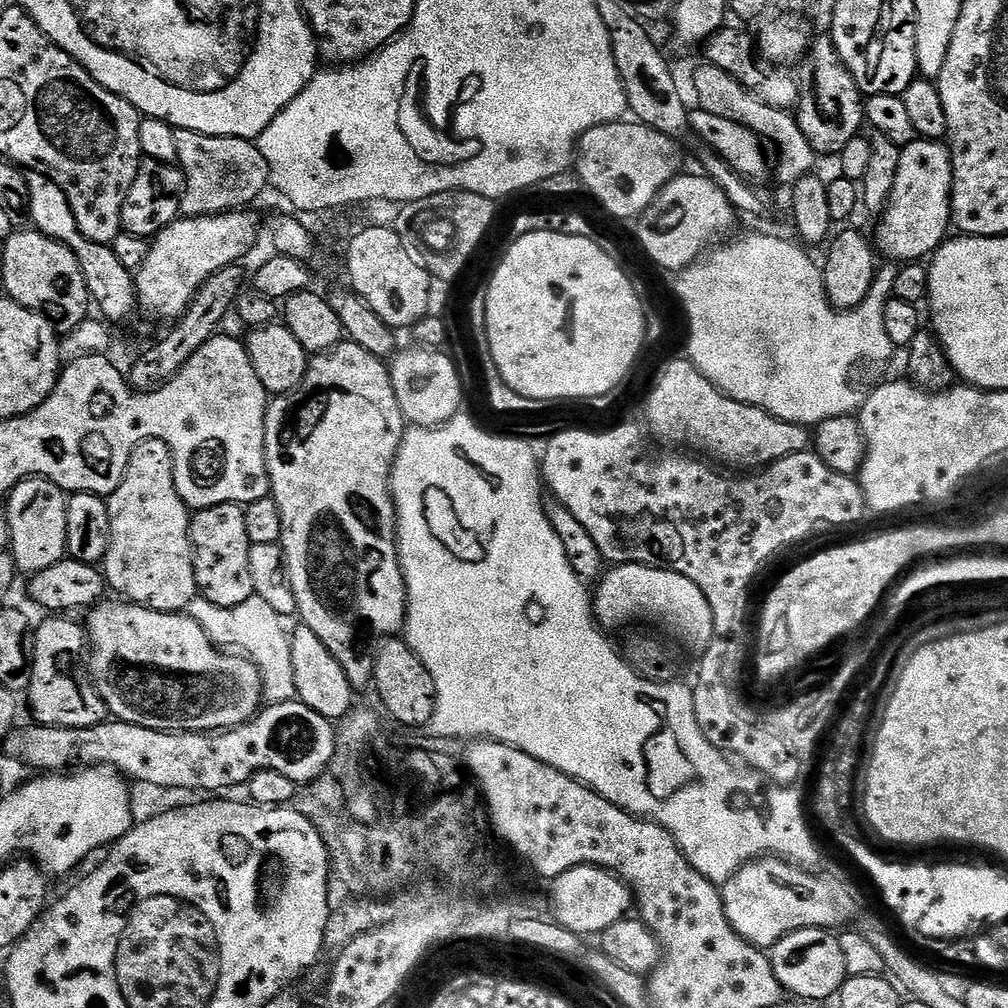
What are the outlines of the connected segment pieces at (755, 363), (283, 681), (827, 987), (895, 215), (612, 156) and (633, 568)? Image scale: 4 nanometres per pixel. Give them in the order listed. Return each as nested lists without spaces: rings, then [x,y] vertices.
[[[740,236],[737,240],[731,240],[713,247],[703,257],[704,260],[700,266],[688,272],[688,275],[684,276],[683,283],[680,283],[680,292],[683,292],[684,300],[687,300],[689,312],[692,312],[692,355],[696,358],[697,364],[700,364],[700,367],[708,376],[711,376],[712,380],[725,388],[725,391],[737,396],[738,402],[766,410],[774,418],[785,420],[791,424],[815,426],[830,418],[842,418],[859,413],[862,392],[856,389],[856,384],[852,381],[856,376],[856,371],[863,364],[884,364],[894,355],[890,337],[886,334],[886,322],[882,318],[882,314],[886,314],[886,302],[893,299],[894,278],[898,278],[900,268],[895,263],[885,263],[885,268],[883,265],[877,271],[874,282],[870,286],[870,294],[866,294],[863,302],[848,312],[841,312],[828,301],[821,265],[817,261],[815,264],[803,252],[805,249],[799,243],[796,243],[797,245],[791,244],[790,241],[783,240],[780,236]]]
[[[253,595],[239,606],[220,607],[214,606],[212,602],[204,597],[197,596],[192,600],[187,613],[206,630],[207,636],[217,647],[238,651],[252,661],[252,664],[259,670],[260,677],[263,679],[264,697],[269,703],[280,703],[297,697],[297,687],[294,685],[291,637],[288,635],[287,629],[285,628],[284,630],[283,624],[285,623],[282,617],[275,614],[274,610],[262,598]]]
[[[803,928],[782,938],[770,950],[772,969],[785,993],[804,1000],[828,1000],[839,993],[849,974],[839,935],[827,928]]]
[[[919,138],[903,145],[888,206],[879,217],[876,240],[874,236],[879,255],[888,256],[884,258],[892,262],[923,261],[944,243],[950,232],[951,219],[952,160],[948,157],[947,147],[934,140]]]
[[[613,122],[591,128],[580,138],[574,153],[574,172],[579,177],[583,191],[588,196],[600,197],[604,204],[608,204],[608,208],[612,208],[612,212],[620,212],[620,216],[628,216],[628,212],[640,212],[640,208],[652,200],[652,195],[662,191],[681,171],[677,141],[639,122],[624,123]]]
[[[618,564],[609,567],[600,577],[594,588],[594,611],[596,622],[601,628],[624,628],[632,624],[641,616],[644,620],[653,620],[656,624],[665,624],[668,628],[677,628],[684,632],[684,644],[695,654],[703,654],[710,646],[710,642],[716,639],[716,627],[714,626],[714,610],[710,610],[710,602],[706,602],[706,594],[677,572],[671,572],[665,568],[651,568],[645,564]]]

